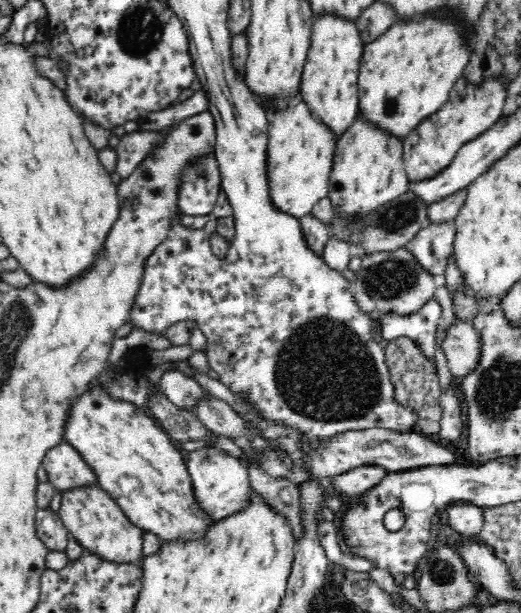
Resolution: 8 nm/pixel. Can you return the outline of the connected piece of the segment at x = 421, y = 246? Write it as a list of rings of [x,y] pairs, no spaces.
[[[454,221],[431,223],[411,238],[405,248],[415,257],[423,271],[433,277],[443,276],[448,266],[448,258],[453,254],[455,238]]]

